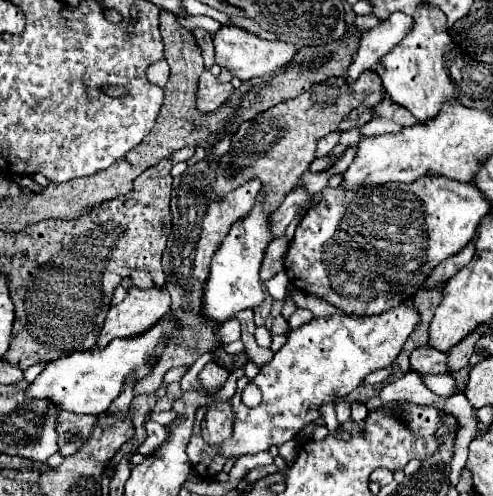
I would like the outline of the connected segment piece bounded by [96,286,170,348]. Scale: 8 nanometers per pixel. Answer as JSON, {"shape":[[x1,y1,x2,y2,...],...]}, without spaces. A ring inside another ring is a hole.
{"shape":[[156,286,150,290,132,288,124,302,108,310,96,346,104,348,112,338,140,336,148,332,168,312,170,312,170,296,166,288,156,288]]}

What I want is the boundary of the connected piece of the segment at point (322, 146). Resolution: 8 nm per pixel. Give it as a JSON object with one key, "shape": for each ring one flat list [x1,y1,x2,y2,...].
{"shape":[[332,132,332,134,328,134,322,142,318,142,318,148,316,148,316,158,322,158,322,156,326,156,334,146,336,146,336,142,338,142,338,136,340,134,336,134,336,132]]}

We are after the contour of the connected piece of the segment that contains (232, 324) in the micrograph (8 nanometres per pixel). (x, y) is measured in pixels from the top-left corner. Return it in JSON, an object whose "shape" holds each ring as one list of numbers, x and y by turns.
{"shape":[[234,318,226,321,218,331,218,334,216,334,216,337,220,338,222,344,232,343,240,339,240,336,240,323]]}

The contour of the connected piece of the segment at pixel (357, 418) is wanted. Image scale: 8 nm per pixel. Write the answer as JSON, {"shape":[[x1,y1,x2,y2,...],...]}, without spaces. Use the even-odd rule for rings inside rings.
{"shape":[[354,402,354,404,352,404,352,420,358,424,360,432,364,432,364,430,366,430,366,428,364,428,364,418,366,418,366,416,368,416,366,406,364,406,364,404]]}

